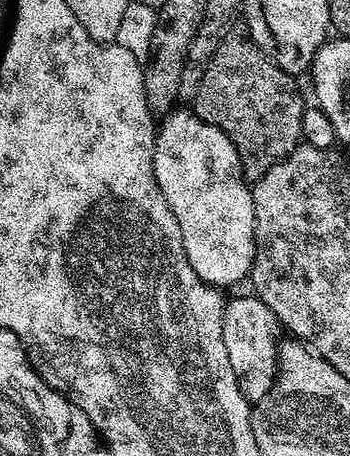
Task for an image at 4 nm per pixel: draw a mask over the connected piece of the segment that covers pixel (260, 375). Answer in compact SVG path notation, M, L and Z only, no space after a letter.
M247 294L240 298L226 299L223 308L223 331L225 352L229 352L229 364L233 364L233 372L239 381L241 392L248 402L254 404L259 402L261 396L265 396L265 392L269 392L269 388L275 383L275 372L279 368L279 348L277 337L275 338L275 314L261 299Z

